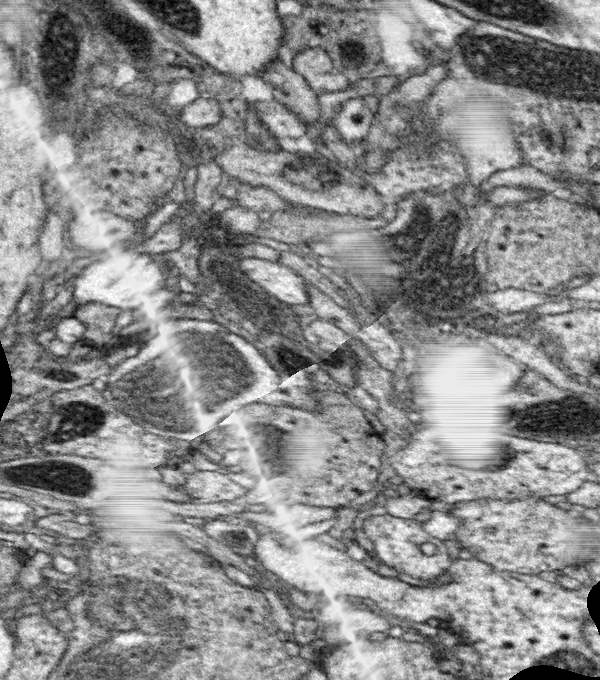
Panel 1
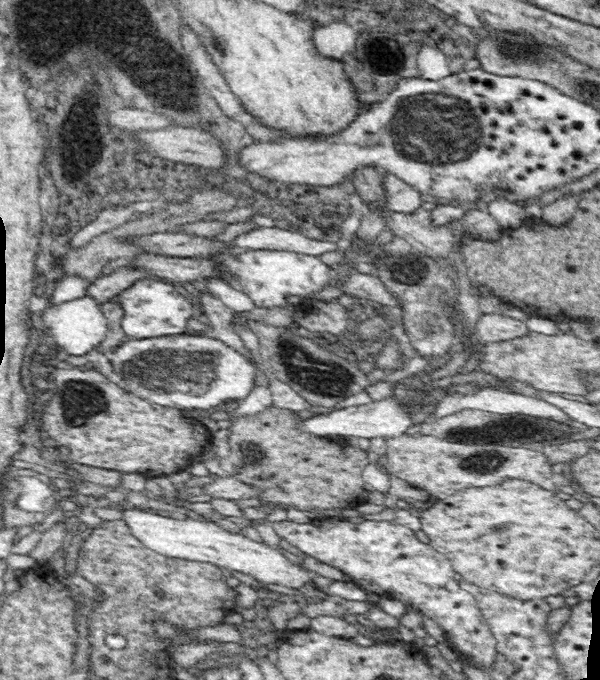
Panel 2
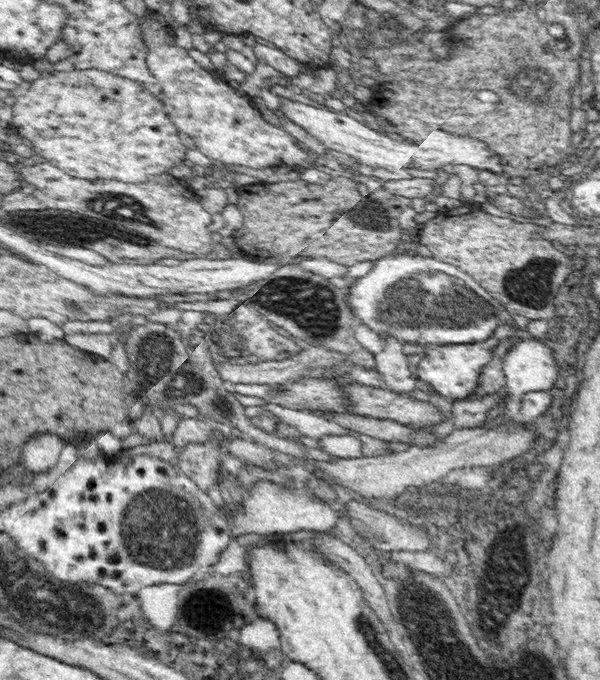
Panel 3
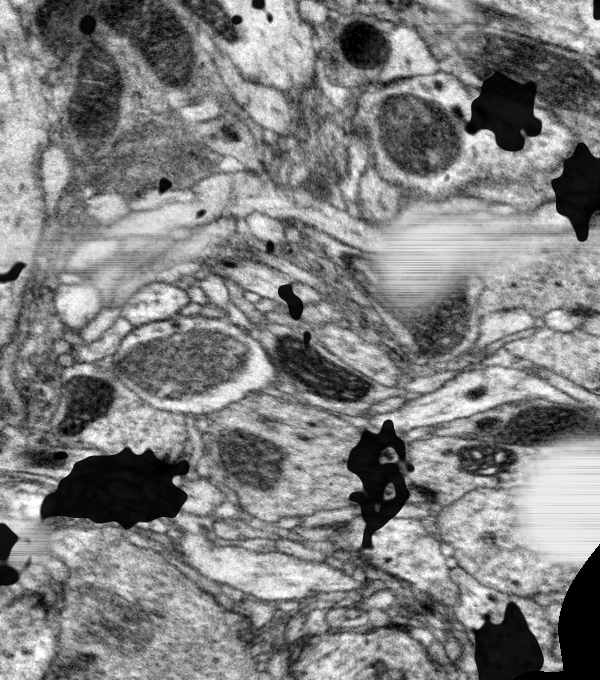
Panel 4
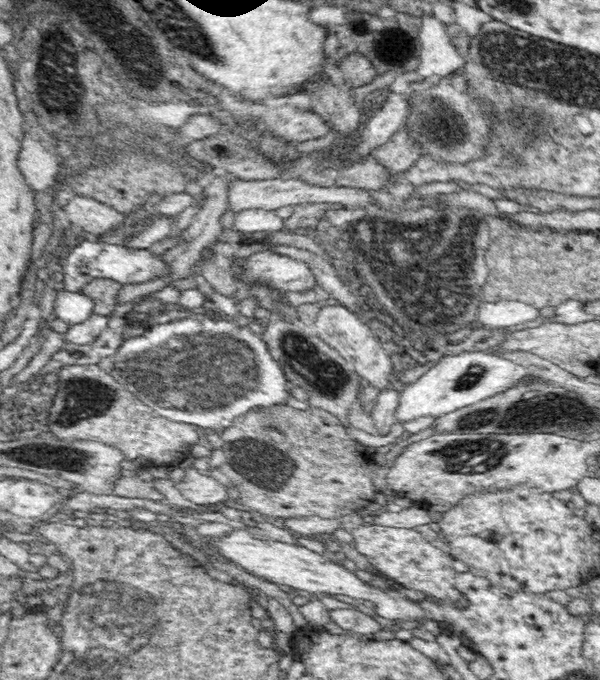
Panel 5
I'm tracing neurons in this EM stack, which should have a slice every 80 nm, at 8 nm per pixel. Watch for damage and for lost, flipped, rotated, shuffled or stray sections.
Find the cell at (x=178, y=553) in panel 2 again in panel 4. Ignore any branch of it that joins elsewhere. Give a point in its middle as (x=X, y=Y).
(x=270, y=577)

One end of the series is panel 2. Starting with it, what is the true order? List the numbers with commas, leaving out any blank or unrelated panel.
2, 3, 4, 5, 1

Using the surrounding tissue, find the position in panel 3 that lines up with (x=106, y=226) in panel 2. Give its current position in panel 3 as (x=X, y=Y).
(x=494, y=463)

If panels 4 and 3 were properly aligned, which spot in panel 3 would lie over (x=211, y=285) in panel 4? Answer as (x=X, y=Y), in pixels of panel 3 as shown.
(x=402, y=386)

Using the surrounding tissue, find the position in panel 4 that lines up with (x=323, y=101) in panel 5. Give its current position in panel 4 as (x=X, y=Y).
(x=307, y=95)

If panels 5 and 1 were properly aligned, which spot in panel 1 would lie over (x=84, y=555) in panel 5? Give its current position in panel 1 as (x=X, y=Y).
(x=99, y=551)

